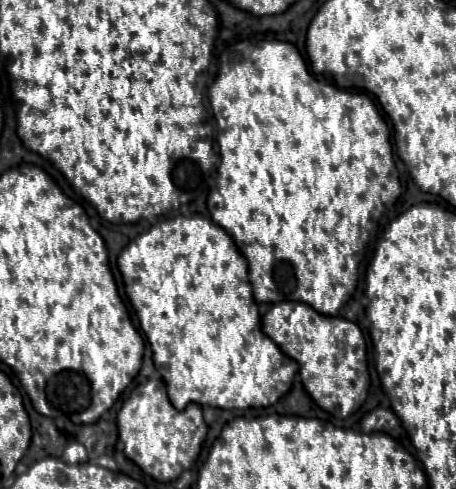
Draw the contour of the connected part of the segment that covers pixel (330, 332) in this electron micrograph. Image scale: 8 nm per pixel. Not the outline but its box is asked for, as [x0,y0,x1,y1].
[263,301,369,417]

